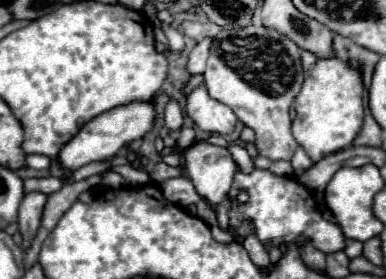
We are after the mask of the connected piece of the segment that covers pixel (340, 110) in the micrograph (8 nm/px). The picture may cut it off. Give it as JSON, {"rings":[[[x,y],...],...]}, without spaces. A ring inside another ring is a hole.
{"rings":[[[337,56],[319,58],[315,66],[309,70],[303,88],[295,98],[295,112],[297,116],[293,120],[293,136],[299,142],[299,146],[305,148],[305,152],[311,156],[313,162],[321,160],[321,156],[327,156],[329,152],[349,148],[363,128],[363,70],[353,68],[349,62]]]}

